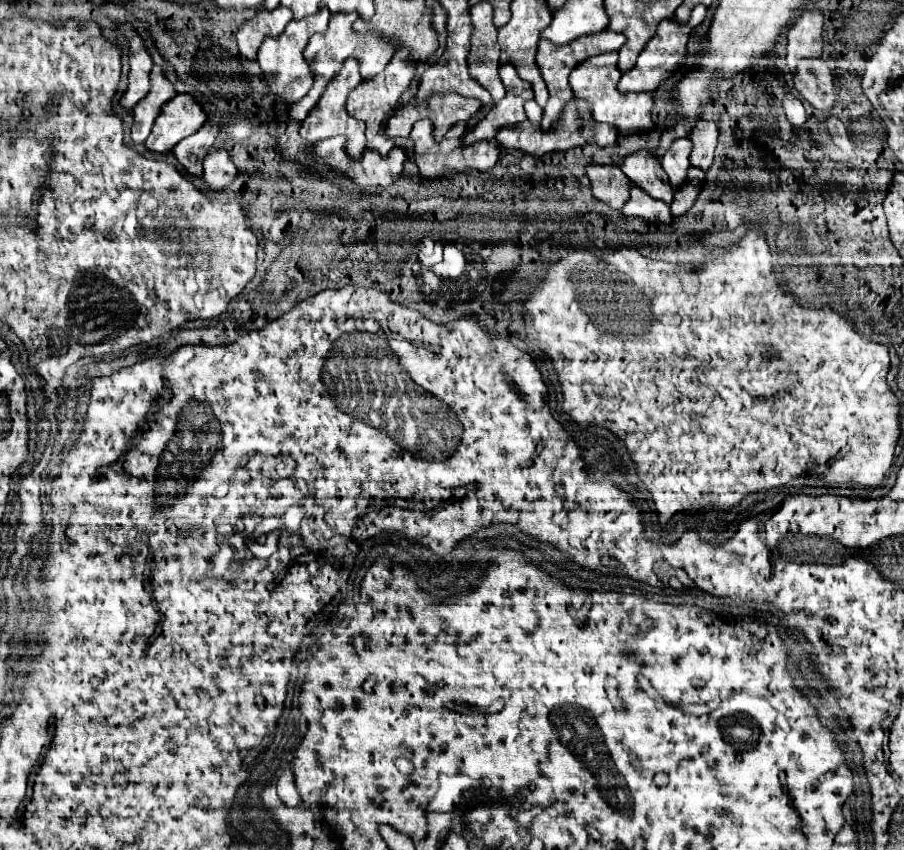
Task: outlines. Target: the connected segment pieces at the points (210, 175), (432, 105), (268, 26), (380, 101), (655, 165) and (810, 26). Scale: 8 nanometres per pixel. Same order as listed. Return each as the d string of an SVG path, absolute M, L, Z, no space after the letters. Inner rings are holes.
M218 149L204 159L204 181L214 189L222 189L222 187L230 185L234 181L236 173L238 173L238 169L232 163L226 149Z
M458 93L430 95L422 101L422 115L434 121L434 139L440 141L454 123L468 121L480 107L482 103L478 99L468 99Z
M279 5L272 11L260 11L252 19L248 19L240 29L238 29L238 47L240 53L246 59L256 59L256 53L262 45L262 41L268 35L280 35L286 27L286 23L291 21L293 14L290 9ZM282 11L282 13L280 13Z
M402 47L394 53L394 57L390 59L390 63L386 65L386 69L370 79L366 79L364 83L360 83L350 95L348 95L348 113L352 113L356 119L362 119L366 123L366 139L370 149L376 149L380 155L386 155L392 147L394 141L388 139L384 135L384 125L388 121L388 117L394 113L398 99L402 97L402 93L408 89L412 77L414 77L414 61L412 61L412 53L410 49Z
M646 149L634 151L634 153L626 155L626 159L620 167L624 169L626 177L634 185L640 185L640 189L644 189L650 197L656 197L668 205L672 203L674 189L654 151L646 151Z
M818 7L806 9L790 27L786 39L786 59L800 61L822 55L822 29L824 13Z

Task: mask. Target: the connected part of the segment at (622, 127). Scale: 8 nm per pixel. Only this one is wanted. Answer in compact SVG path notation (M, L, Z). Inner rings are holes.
M604 53L596 57L588 57L576 69L570 73L570 85L578 99L588 101L592 105L592 117L596 121L604 121L610 125L616 125L620 135L630 135L636 131L650 131L654 127L652 121L652 109L654 109L654 97L652 93L620 93L616 89L622 73L618 69L618 53Z

